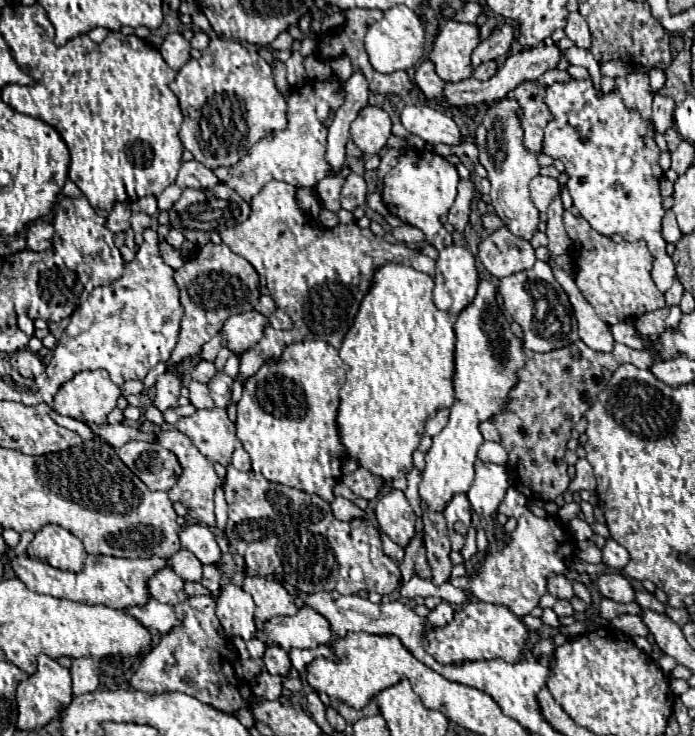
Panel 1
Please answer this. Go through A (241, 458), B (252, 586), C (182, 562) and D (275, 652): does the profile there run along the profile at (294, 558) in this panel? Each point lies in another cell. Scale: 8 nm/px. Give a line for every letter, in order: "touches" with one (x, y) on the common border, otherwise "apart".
A: touches (239, 469)
B: touches (274, 578)
C: apart
D: apart

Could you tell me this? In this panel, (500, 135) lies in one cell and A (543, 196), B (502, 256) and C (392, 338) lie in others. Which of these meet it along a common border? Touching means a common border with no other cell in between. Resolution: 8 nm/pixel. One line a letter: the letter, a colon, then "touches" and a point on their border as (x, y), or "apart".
A: touches (530, 195)
B: touches (515, 234)
C: apart

